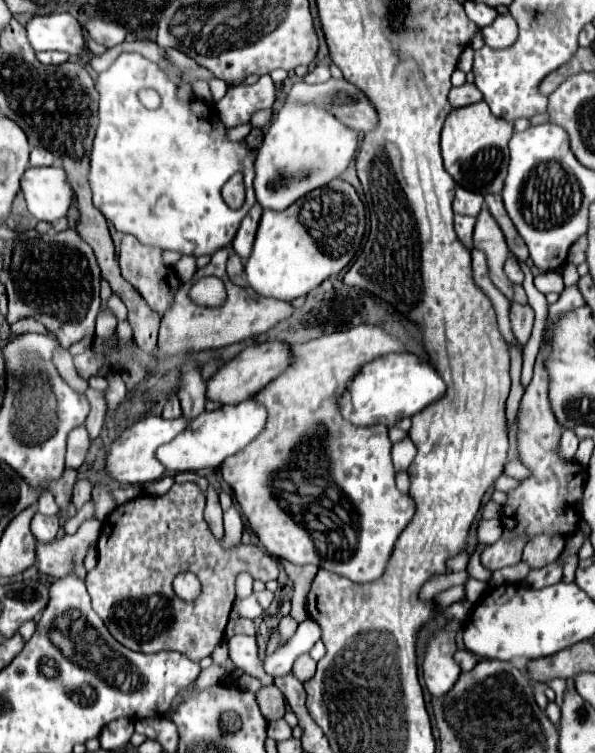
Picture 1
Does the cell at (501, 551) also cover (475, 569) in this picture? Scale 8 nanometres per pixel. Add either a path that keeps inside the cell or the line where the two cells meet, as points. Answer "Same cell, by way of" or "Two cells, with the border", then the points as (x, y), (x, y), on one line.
Two cells, with the border (486, 546), (486, 549), (481, 553), (480, 560), (483, 564), (483, 567), (492, 572)

